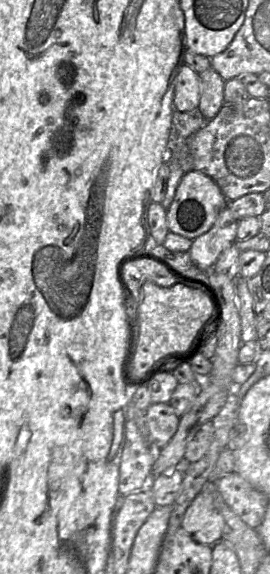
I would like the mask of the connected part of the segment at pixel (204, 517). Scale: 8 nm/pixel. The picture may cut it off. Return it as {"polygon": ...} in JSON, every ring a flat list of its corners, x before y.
{"polygon":[[199,493,187,508,182,528,197,543,214,545,223,540,224,519,209,493]]}

